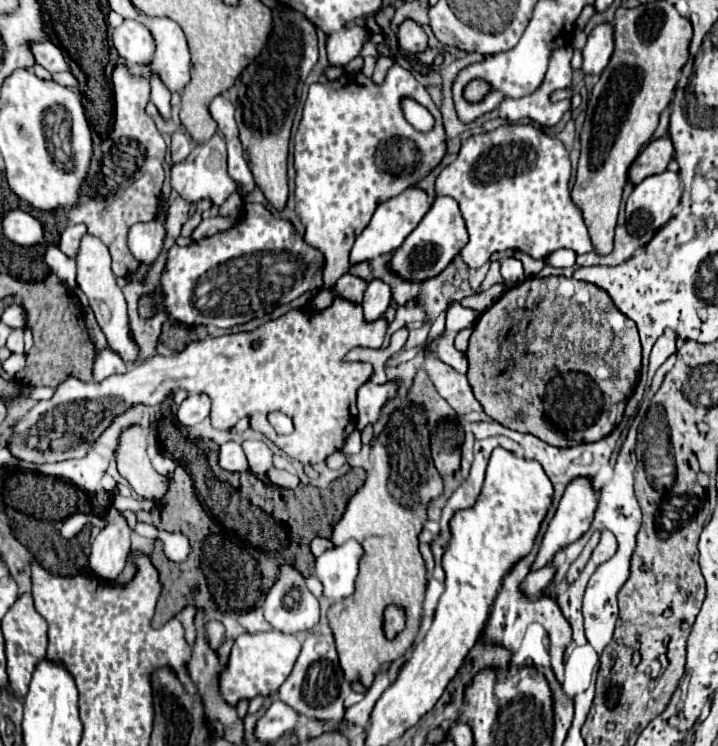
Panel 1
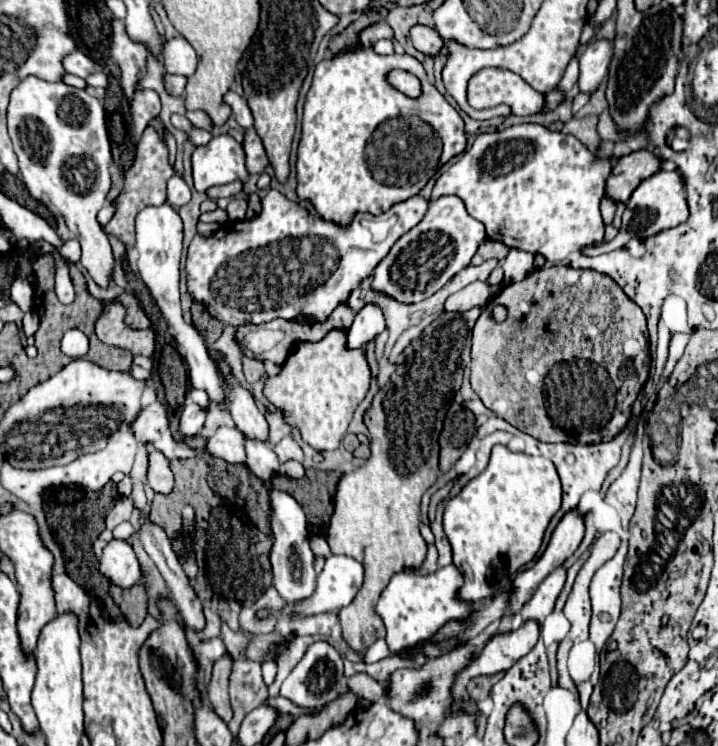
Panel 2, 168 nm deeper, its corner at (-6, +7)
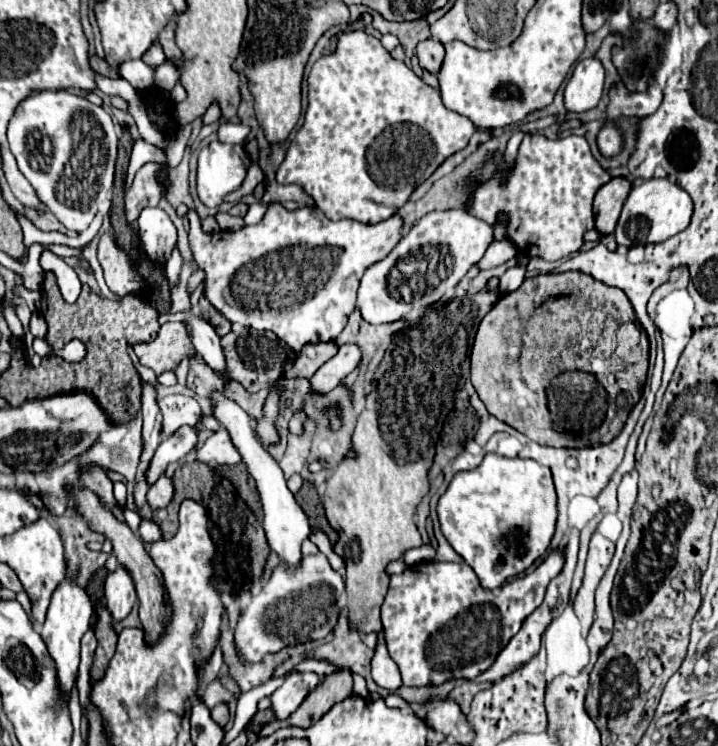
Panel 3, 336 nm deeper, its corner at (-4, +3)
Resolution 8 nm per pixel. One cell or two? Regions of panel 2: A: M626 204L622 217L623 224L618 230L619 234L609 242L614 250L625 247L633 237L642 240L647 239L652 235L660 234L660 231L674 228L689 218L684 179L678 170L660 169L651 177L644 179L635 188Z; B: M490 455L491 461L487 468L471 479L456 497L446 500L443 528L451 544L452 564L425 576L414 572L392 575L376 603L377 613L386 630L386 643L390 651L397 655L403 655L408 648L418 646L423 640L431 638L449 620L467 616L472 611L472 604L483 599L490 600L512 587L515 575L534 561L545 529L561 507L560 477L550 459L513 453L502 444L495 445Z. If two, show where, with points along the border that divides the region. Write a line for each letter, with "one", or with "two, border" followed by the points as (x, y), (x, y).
A: one
B: two, border (452, 563), (463, 579), (462, 584), (456, 591), (456, 596), (471, 604)

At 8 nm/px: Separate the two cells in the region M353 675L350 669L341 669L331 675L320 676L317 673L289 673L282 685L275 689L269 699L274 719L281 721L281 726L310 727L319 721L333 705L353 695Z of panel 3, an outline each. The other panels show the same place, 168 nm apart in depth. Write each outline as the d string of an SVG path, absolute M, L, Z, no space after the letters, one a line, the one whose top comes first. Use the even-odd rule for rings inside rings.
M341 669L327 677L323 676L320 686L316 687L316 690L311 690L300 707L288 719L281 721L281 726L313 726L335 703L353 695L353 681L350 669Z
M296 672L286 675L282 685L275 689L269 697L274 719L280 721L288 719L305 701L305 698L308 698L311 690L316 690L316 687L320 686L322 680L323 676L314 672Z

